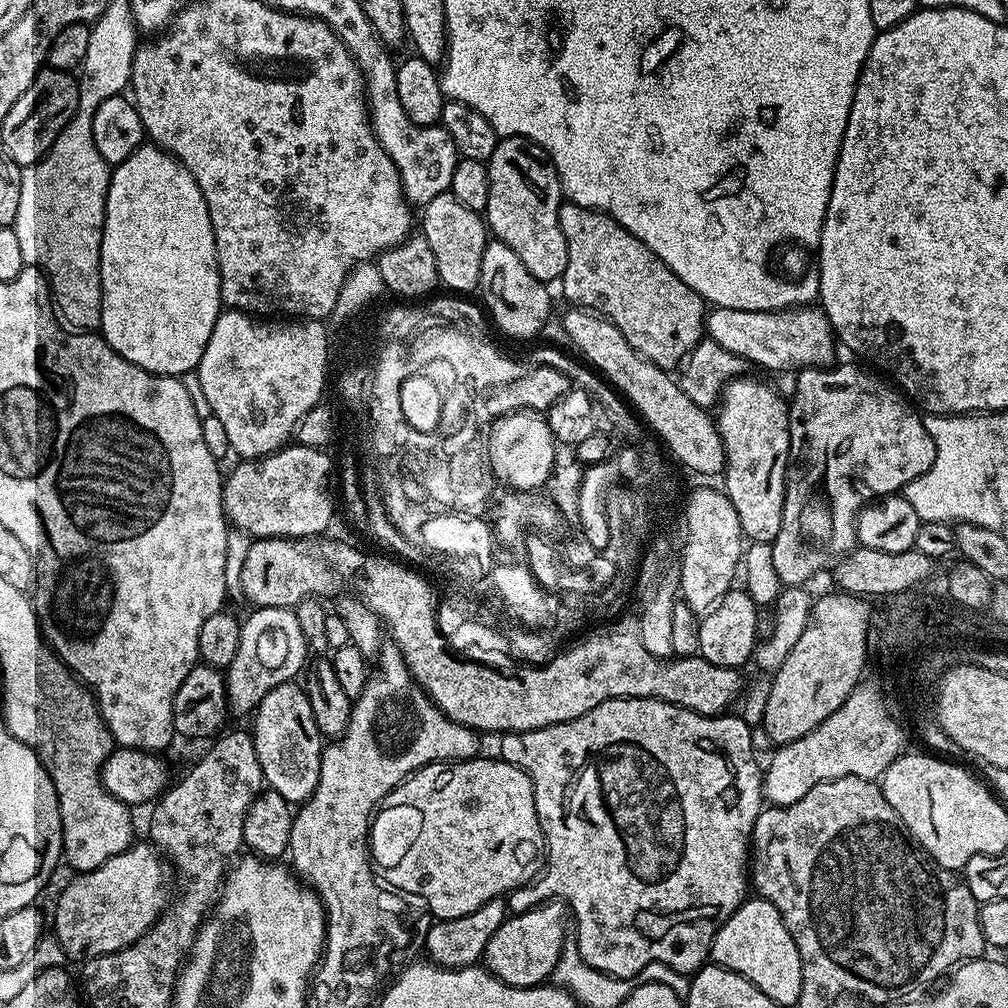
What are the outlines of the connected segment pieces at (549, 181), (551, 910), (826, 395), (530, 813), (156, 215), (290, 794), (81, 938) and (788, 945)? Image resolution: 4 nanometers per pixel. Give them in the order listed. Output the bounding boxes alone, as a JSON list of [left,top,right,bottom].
[[486,136,568,281],[482,902,566,988],[772,364,936,585],[370,758,544,920],[98,142,222,378],[250,682,322,806],[54,843,168,962],[710,898,802,1006]]

